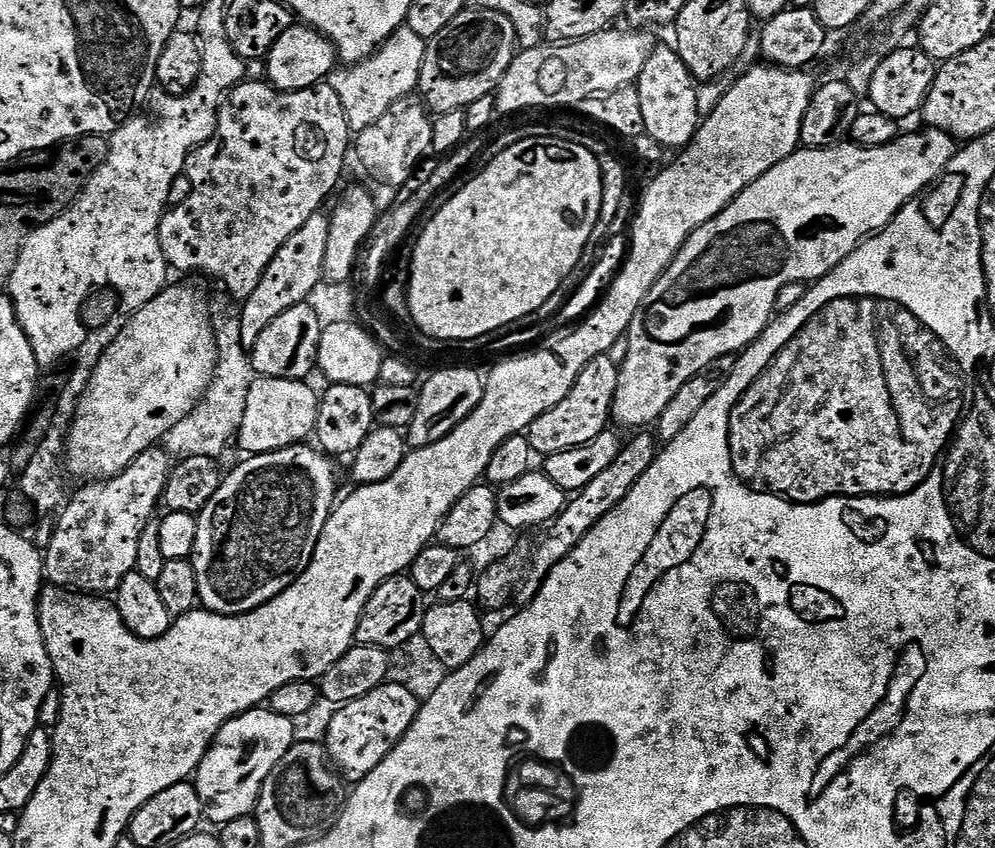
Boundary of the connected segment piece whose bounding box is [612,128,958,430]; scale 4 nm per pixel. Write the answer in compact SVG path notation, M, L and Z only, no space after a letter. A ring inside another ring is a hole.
M928 128L925 136L904 136L901 135L894 142L890 142L881 148L859 148L857 144L843 142L832 148L807 148L801 147L792 156L786 157L778 166L766 170L758 182L754 182L742 194L738 194L732 201L719 212L713 220L698 226L694 234L688 236L684 243L684 249L674 258L674 262L663 272L660 280L646 294L638 314L634 314L634 322L630 322L628 327L628 338L630 340L630 354L626 357L624 365L620 366L620 377L618 378L618 390L612 403L612 414L615 423L620 423L624 428L636 428L632 430L644 430L649 426L655 425L660 419L662 410L670 406L670 402L690 382L690 378L699 376L711 369L715 360L720 360L723 356L735 357L737 354L749 348L754 341L764 333L765 328L772 323L776 312L778 294L782 286L790 286L790 282L815 282L826 274L830 274L838 265L842 263L859 244L864 243L869 236L881 232L887 228L906 202L917 199L929 186L936 183L948 169L948 163L958 151L957 141L939 132L937 128Z

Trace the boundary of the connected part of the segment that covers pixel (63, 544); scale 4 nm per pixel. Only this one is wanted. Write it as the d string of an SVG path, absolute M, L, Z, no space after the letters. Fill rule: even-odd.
M163 447L146 449L132 465L118 476L110 476L99 482L85 483L80 493L73 495L59 513L56 533L44 552L44 574L49 585L85 594L112 594L126 578L136 571L138 544L146 526L153 523L156 507L161 507L168 480L172 477L174 460Z

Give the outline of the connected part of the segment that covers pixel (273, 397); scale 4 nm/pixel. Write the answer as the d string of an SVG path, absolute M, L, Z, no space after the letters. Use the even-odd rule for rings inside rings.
M256 376L246 399L245 418L238 435L239 447L245 453L259 454L277 452L292 444L307 441L316 431L320 409L320 396L310 385L302 380Z

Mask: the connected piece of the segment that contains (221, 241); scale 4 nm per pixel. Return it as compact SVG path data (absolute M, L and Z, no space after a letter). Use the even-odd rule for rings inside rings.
M263 79L251 80L238 85L225 96L224 103L220 106L215 134L188 155L186 180L192 183L188 197L177 208L169 207L160 223L160 245L169 265L175 271L177 268L180 272L205 272L206 275L213 276L232 295L228 296L236 302L243 302L246 298L250 298L250 294L254 294L258 282L262 282L262 274L270 266L270 262L274 262L274 254L278 254L278 250L286 246L290 234L298 234L298 230L302 230L302 226L306 226L306 222L310 222L310 218L323 209L320 207L323 206L324 199L335 190L336 183L344 172L344 159L350 156L350 129L346 122L346 114L342 110L338 94L334 94L330 85L321 82L306 90L279 92Z

